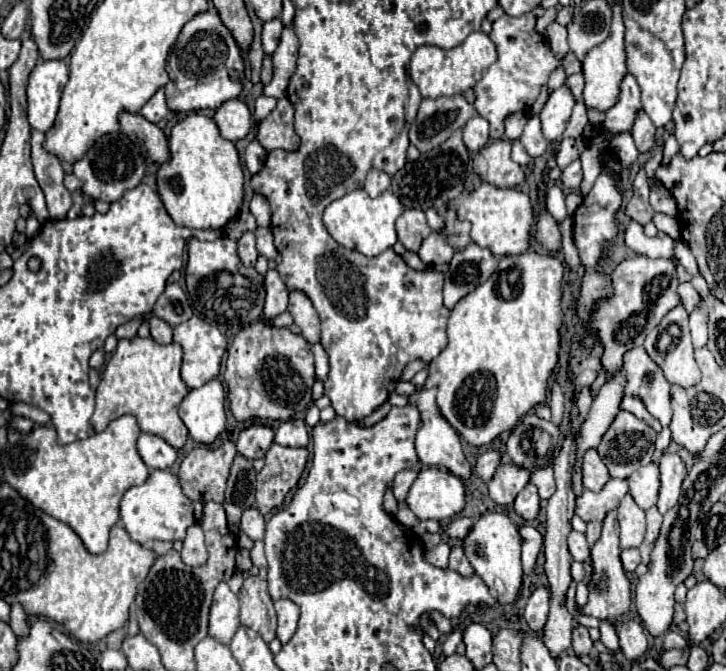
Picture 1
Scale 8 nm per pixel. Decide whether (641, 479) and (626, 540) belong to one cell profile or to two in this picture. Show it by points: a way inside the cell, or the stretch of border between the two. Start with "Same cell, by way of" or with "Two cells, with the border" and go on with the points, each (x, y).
Two cells, with the border (629, 493), (636, 501), (636, 504), (645, 511)

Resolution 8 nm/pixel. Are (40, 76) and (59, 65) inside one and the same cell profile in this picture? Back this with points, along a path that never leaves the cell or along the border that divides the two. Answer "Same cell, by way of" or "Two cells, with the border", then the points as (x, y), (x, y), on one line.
Same cell, by way of (49, 71)

